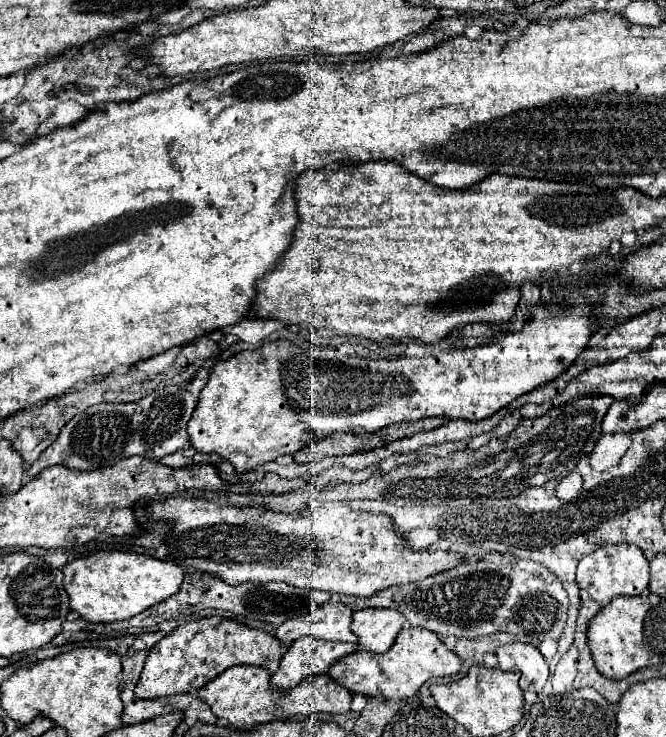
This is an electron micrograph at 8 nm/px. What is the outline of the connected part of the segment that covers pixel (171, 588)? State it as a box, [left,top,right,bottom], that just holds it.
[63,551,185,623]

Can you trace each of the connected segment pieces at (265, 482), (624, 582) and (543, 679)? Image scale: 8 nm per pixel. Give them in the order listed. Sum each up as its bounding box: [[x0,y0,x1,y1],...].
[[253,473,307,493],[577,545,649,605],[495,643,549,691]]

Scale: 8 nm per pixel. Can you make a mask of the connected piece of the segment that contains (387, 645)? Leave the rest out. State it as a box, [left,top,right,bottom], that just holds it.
[351,609,405,653]

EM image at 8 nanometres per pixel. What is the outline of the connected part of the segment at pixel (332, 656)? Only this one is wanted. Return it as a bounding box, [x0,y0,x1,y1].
[271,637,359,689]

